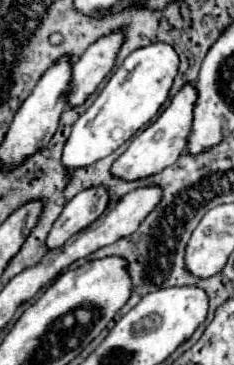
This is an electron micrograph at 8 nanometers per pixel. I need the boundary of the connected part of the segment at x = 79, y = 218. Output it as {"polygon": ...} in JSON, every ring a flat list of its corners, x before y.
{"polygon":[[103,186,99,188,89,188,79,192,75,198,71,198,59,218,55,220,53,228,47,234,45,246,49,250,63,246,73,234,85,230,97,216,103,214,103,210,109,204,109,194]]}

